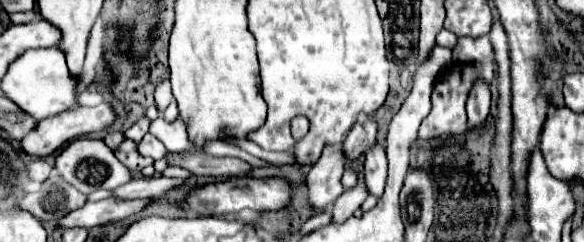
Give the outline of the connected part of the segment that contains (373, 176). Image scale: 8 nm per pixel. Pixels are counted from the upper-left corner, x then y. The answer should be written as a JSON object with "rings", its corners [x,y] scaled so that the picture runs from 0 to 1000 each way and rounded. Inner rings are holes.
{"rings":[[[642,591],[628,632],[625,632],[625,764],[632,798],[652,814],[659,781],[659,740],[663,740],[663,649],[659,649],[659,607]]]}

